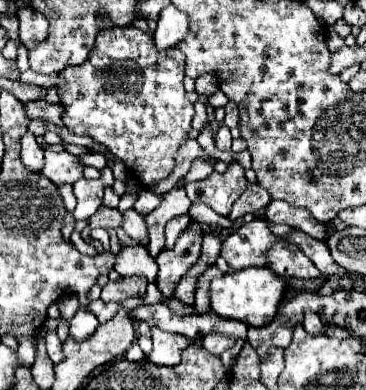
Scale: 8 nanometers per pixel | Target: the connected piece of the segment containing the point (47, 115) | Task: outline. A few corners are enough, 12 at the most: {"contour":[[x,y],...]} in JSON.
{"contour":[[43,100],[27,102],[25,112],[31,120],[61,122],[63,108]]}

